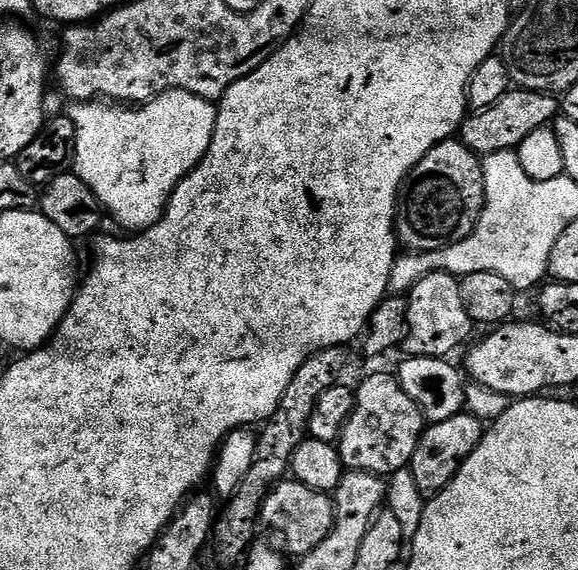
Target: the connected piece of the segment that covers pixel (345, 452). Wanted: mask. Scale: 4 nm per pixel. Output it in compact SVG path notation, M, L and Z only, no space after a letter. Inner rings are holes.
M371 374L355 390L355 412L348 420L346 429L337 443L339 455L347 470L360 470L380 476L392 476L398 470L410 467L417 452L417 444L425 429L423 410L412 400L409 392L399 383L398 377L391 374Z

